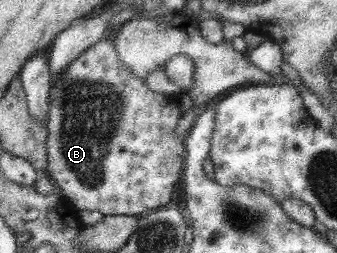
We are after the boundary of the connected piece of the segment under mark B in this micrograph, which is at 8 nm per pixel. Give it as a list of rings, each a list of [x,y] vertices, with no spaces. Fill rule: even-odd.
[[[99,40],[90,48],[85,49],[80,55],[76,56],[57,77],[52,77],[49,89],[48,112],[46,113],[47,122],[45,130],[45,154],[47,157],[46,167],[44,171],[50,180],[50,184],[56,186],[61,195],[68,199],[71,205],[77,211],[97,211],[103,216],[138,216],[148,211],[156,210],[164,207],[170,201],[172,195],[172,185],[178,182],[181,177],[183,168],[183,142],[180,141],[174,133],[176,125],[180,118],[178,106],[176,102],[177,94],[165,95],[150,91],[142,79],[134,77],[128,69],[126,69],[117,58],[116,52],[112,46],[112,41]]]

